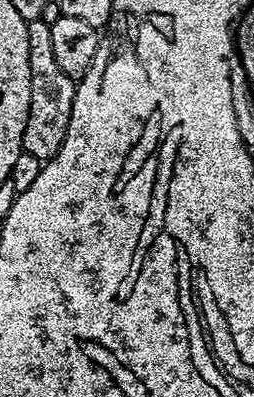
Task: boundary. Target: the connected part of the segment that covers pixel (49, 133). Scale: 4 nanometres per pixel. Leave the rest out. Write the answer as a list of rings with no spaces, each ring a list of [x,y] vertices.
[[[43,17],[33,18],[28,22],[28,39],[30,40],[30,112],[22,136],[23,153],[38,156],[40,163],[53,158],[66,140],[70,128],[70,112],[74,108],[77,79],[66,76],[54,57],[51,21]]]

